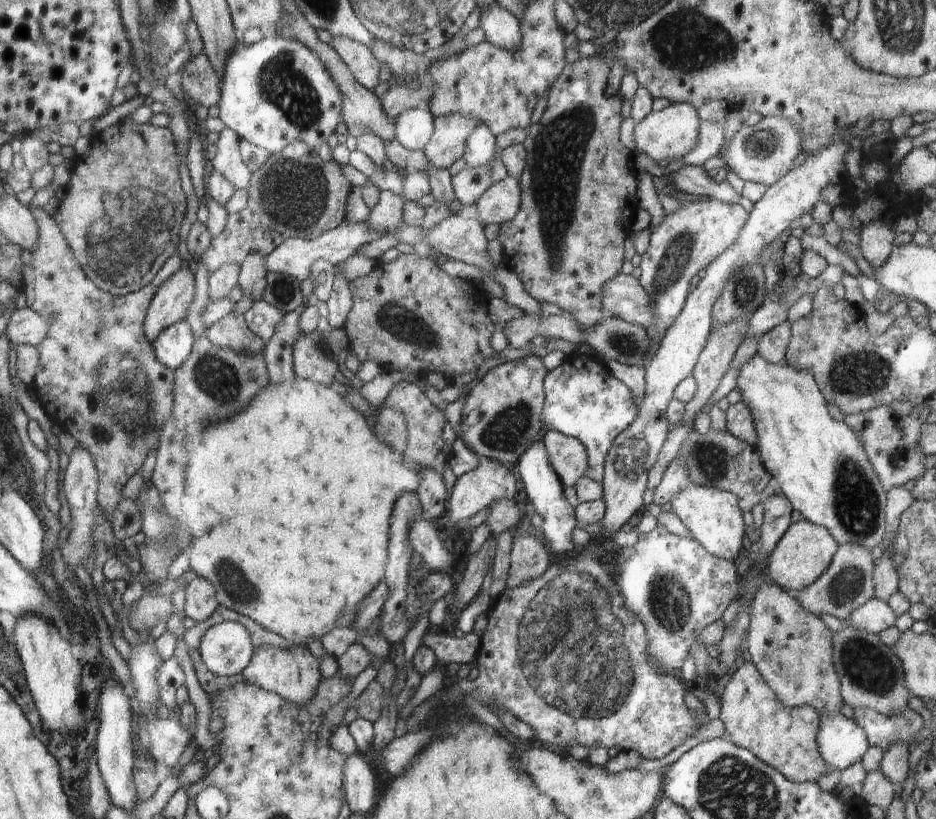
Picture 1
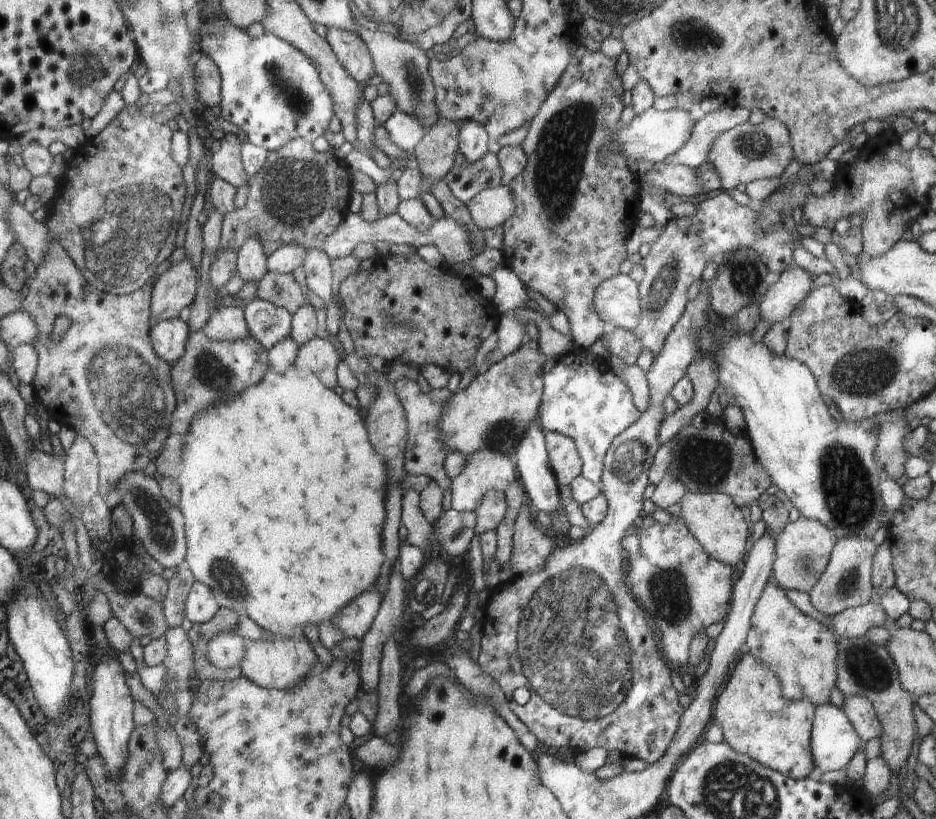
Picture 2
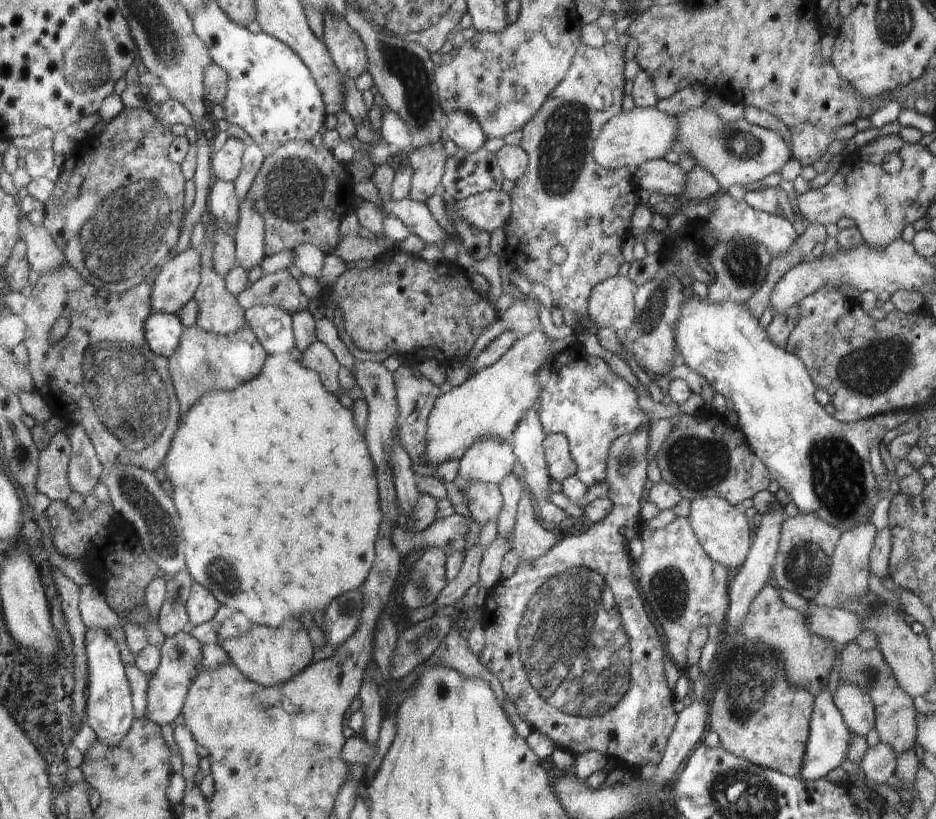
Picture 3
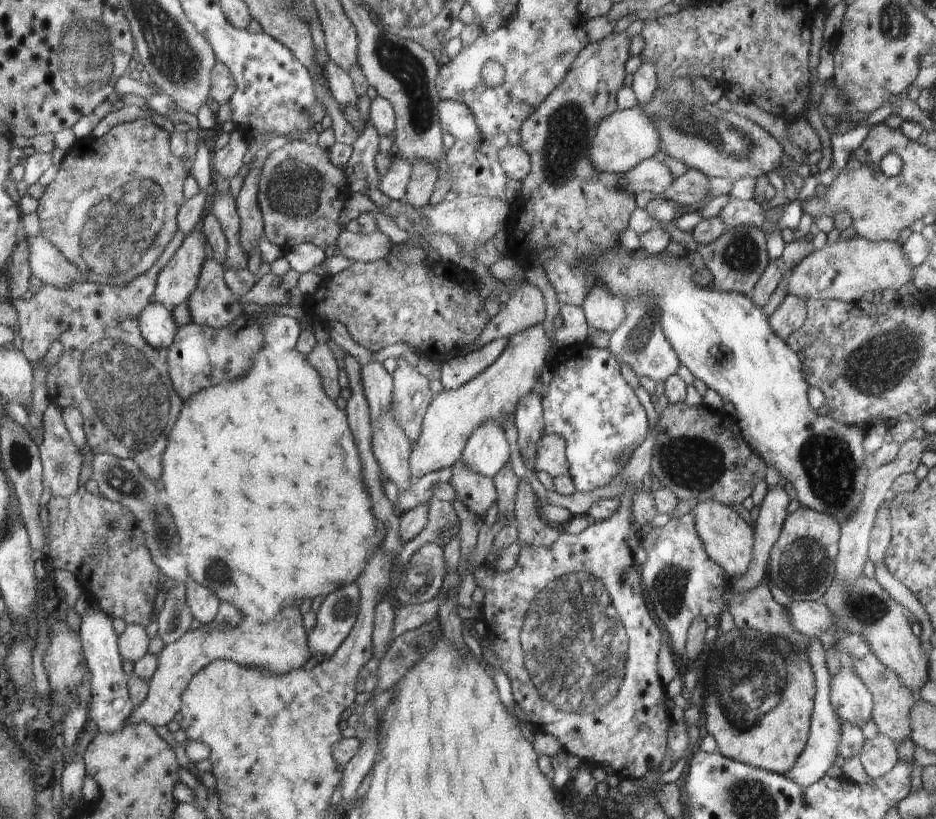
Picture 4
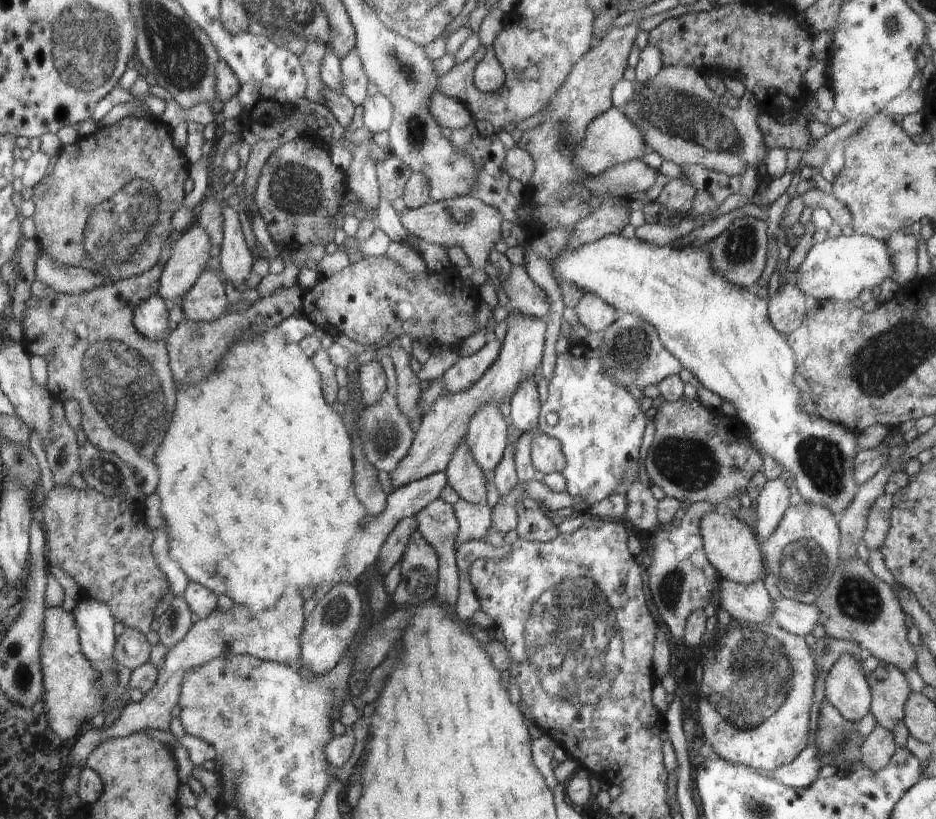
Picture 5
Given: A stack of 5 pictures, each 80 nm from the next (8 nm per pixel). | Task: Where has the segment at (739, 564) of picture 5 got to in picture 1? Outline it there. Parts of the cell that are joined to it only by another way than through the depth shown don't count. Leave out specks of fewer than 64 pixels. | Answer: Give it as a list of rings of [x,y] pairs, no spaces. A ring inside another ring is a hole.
[[[690,482],[688,488],[678,492],[678,496],[667,505],[667,509],[684,522],[684,526],[692,532],[693,539],[701,543],[710,554],[735,561],[744,540],[744,520],[739,505],[740,500],[732,492]]]

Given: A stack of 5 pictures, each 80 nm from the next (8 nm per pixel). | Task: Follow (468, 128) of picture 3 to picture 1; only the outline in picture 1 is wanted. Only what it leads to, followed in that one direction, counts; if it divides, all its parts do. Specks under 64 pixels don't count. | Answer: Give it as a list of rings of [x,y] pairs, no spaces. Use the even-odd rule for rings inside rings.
[[[480,124],[468,138],[464,148],[464,160],[467,167],[486,168],[493,166],[496,152],[496,136],[485,125]]]

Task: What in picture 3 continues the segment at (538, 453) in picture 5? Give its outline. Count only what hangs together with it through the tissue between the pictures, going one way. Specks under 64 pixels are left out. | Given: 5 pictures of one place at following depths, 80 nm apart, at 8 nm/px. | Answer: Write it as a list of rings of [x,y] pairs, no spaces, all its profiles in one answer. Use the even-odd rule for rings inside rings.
[[[551,433],[546,435],[544,459],[549,479],[562,483],[566,478],[573,477],[578,470],[570,451],[569,439],[564,434]]]

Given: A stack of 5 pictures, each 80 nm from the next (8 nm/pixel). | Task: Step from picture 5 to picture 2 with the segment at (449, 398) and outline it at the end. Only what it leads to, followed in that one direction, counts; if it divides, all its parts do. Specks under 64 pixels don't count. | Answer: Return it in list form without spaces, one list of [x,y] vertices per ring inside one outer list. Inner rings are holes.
[[[537,340],[525,342],[519,350],[504,360],[484,368],[466,390],[456,390],[442,410],[442,436],[446,436],[448,450],[456,450],[469,457],[478,450],[496,450],[504,454],[514,454],[525,438],[529,426],[541,408],[542,366],[546,362],[544,354],[538,350]],[[524,368],[530,376],[532,388],[520,388],[514,384],[514,372]]]

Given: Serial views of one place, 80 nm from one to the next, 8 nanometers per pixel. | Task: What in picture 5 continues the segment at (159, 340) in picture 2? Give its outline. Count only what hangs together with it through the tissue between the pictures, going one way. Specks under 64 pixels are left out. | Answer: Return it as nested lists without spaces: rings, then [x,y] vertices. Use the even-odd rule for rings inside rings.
[[[160,295],[152,296],[142,306],[138,306],[134,316],[136,326],[150,340],[167,340],[171,335],[168,326],[170,322],[170,308]]]

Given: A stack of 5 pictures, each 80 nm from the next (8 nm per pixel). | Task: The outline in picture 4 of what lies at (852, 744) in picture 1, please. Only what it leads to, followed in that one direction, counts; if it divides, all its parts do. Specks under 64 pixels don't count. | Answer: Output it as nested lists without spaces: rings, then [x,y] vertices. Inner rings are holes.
[[[816,636],[810,638],[808,650],[806,650],[807,660],[813,667],[814,678],[816,679],[816,701],[814,702],[812,715],[812,728],[809,730],[809,741],[805,746],[805,751],[798,758],[797,764],[790,770],[788,776],[801,786],[811,786],[821,781],[826,776],[826,772],[834,765],[834,760],[838,756],[838,744],[840,742],[839,716],[833,707],[830,699],[831,675],[827,670],[825,650],[821,641]]]

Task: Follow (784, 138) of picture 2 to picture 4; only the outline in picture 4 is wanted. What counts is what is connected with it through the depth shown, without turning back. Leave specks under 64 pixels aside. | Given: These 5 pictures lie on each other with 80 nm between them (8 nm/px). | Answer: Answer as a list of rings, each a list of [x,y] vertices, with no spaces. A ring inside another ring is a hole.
[[[678,78],[670,82],[668,88],[657,88],[648,104],[644,104],[646,114],[657,122],[661,130],[661,151],[672,156],[675,162],[686,164],[688,169],[700,170],[710,178],[724,178],[736,182],[742,178],[758,178],[781,167],[784,156],[783,146],[756,122],[740,114],[722,111],[717,104],[708,104],[702,94],[692,86],[692,79]]]

